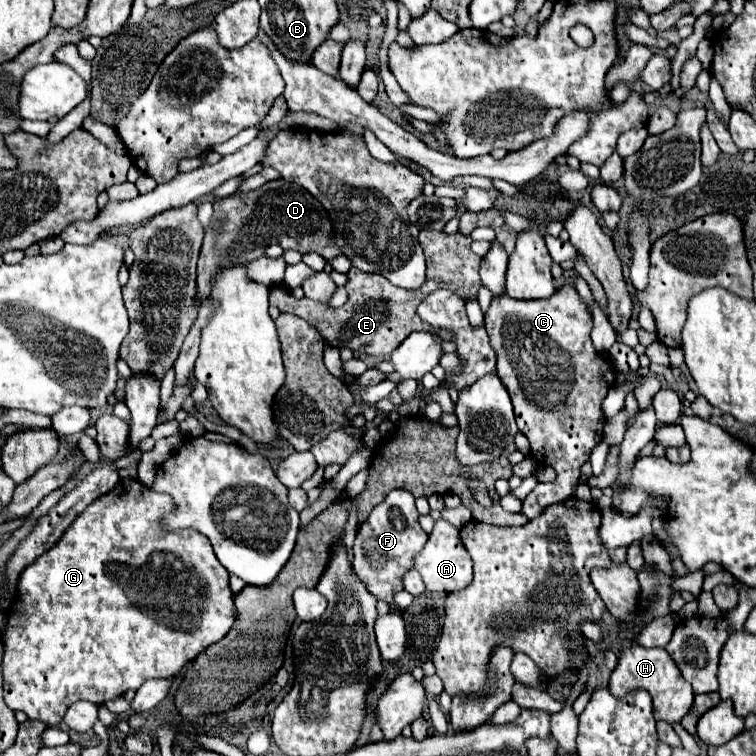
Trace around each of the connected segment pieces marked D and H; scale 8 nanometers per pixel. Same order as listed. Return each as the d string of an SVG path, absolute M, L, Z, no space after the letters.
M273 180L263 184L251 192L235 192L223 200L213 204L215 212L211 226L205 230L203 248L197 264L197 302L205 302L207 294L211 294L211 278L215 270L223 270L225 266L237 266L251 260L257 260L265 254L265 248L271 244L279 244L281 248L291 248L301 254L317 252L325 260L333 260L339 256L339 246L335 246L333 224L329 214L323 210L321 202L313 198L305 188L287 182Z
M633 644L629 650L621 654L621 660L617 668L611 674L609 680L609 692L617 698L629 694L631 690L647 690L653 698L653 714L657 720L665 720L669 724L681 722L681 718L691 710L693 706L693 690L689 682L679 674L679 668L671 660L665 648L643 648L639 644Z

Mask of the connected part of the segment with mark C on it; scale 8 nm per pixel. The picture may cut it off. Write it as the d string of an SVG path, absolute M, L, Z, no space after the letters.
M563 286L547 300L493 298L485 314L485 330L495 348L497 374L509 390L517 426L531 444L531 456L557 472L555 482L537 484L523 500L523 514L533 520L547 506L575 496L579 468L603 440L601 402L615 384L617 370L595 350L589 336L589 308L573 286Z

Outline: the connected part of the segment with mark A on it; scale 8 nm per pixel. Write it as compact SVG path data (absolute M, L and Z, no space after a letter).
M439 520L429 536L429 542L425 544L425 548L417 554L415 558L415 568L419 570L425 588L431 592L455 592L465 588L467 584L471 584L471 576L473 576L473 564L471 558L467 554L467 550L463 550L461 538L459 538L459 530L453 528L449 522Z

